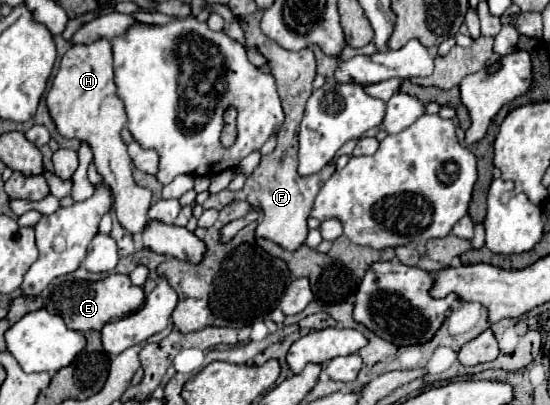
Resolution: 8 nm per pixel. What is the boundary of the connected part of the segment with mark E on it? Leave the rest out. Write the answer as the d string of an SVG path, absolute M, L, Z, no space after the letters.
M109 275L107 279L89 283L89 281L63 281L59 285L53 287L45 309L49 313L57 313L63 317L65 325L69 329L75 331L101 331L101 327L111 321L113 317L121 317L121 315L129 315L131 311L139 309L139 305L143 305L145 301L145 293L141 287L133 285L131 279L127 275Z

